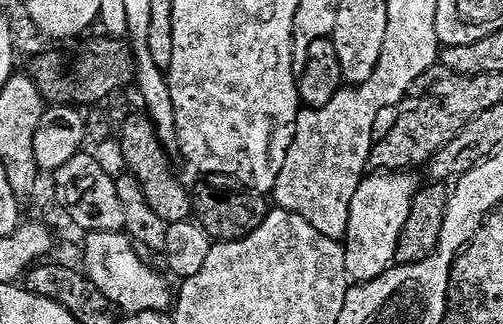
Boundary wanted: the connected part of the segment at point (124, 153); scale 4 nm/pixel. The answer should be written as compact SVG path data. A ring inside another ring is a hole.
M138 111L138 113L131 114L126 119L125 126L122 129L120 126L119 137L120 133L121 157L125 160L126 165L124 168L130 174L134 175L134 177L137 177L139 183L142 185L143 195L147 197L147 201L156 215L159 215L161 219L165 220L168 226L190 220L193 217L193 194L188 188L185 190L184 183L177 178L177 173L173 170L172 163L169 162L169 157L171 157L170 150L166 149L165 144L159 139L155 123L150 119L148 113Z

